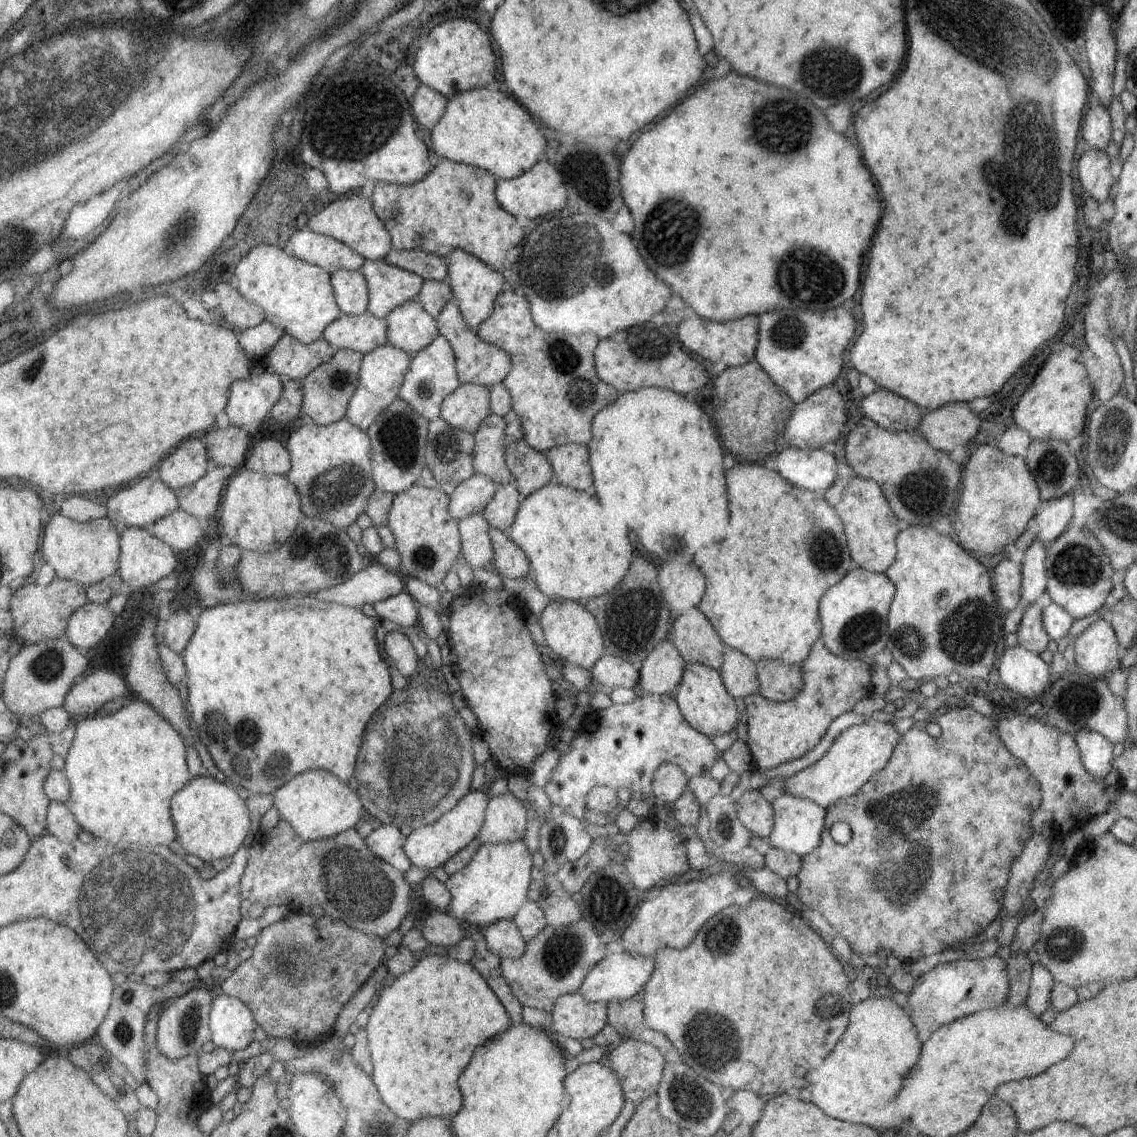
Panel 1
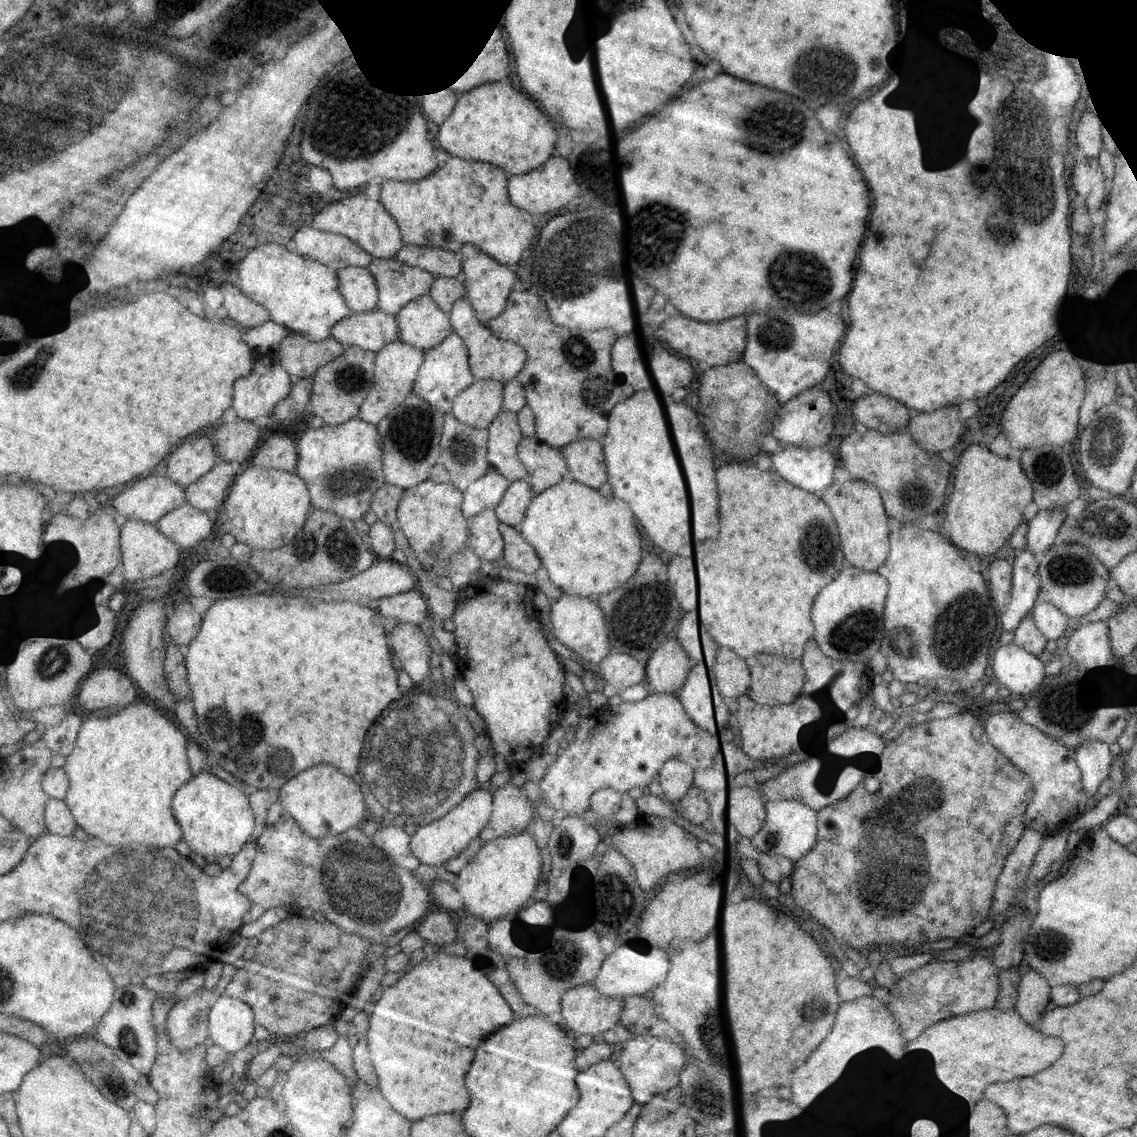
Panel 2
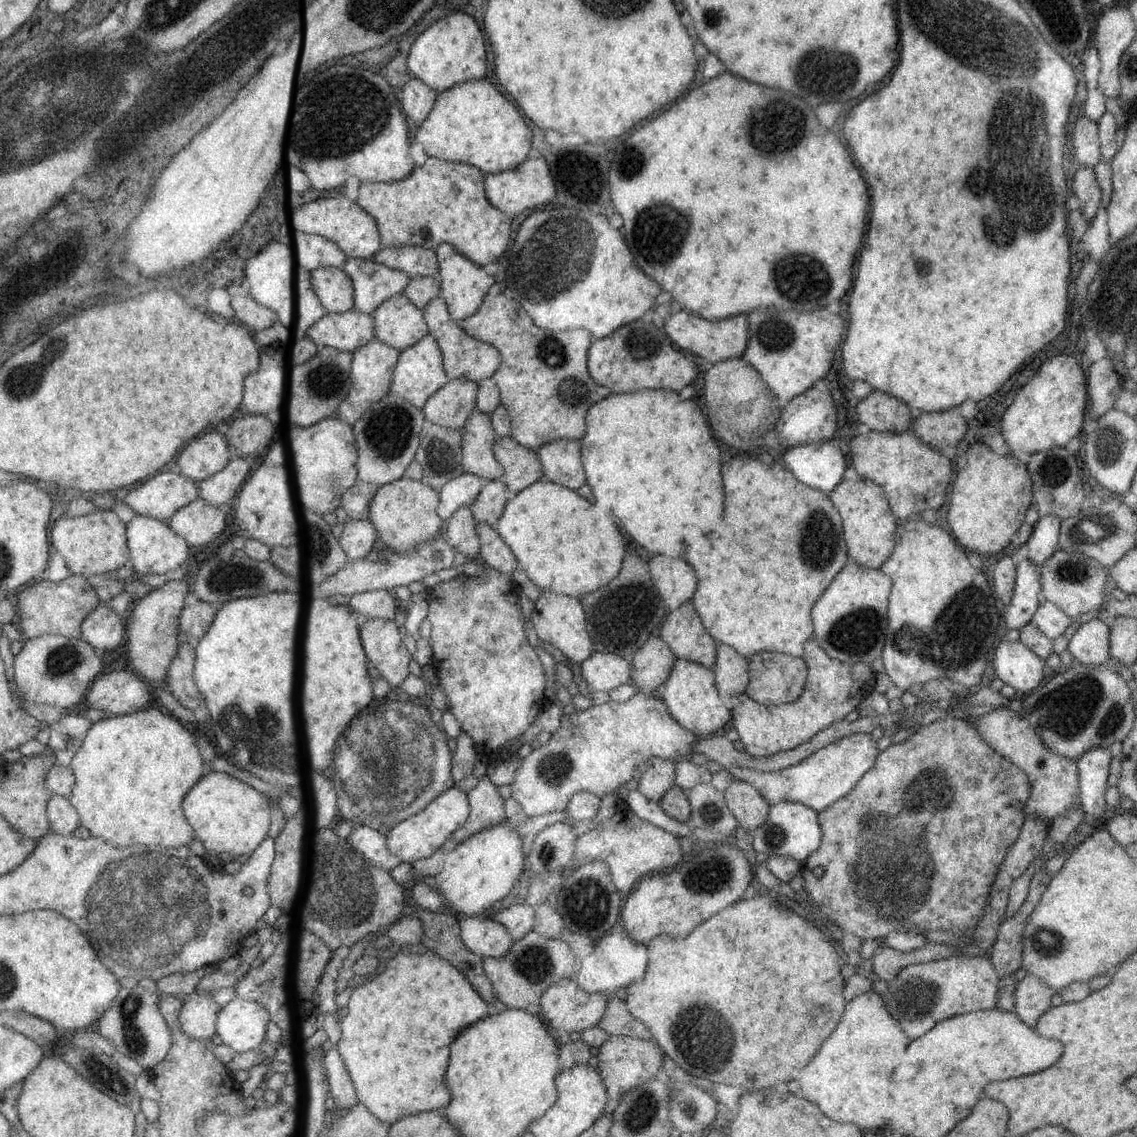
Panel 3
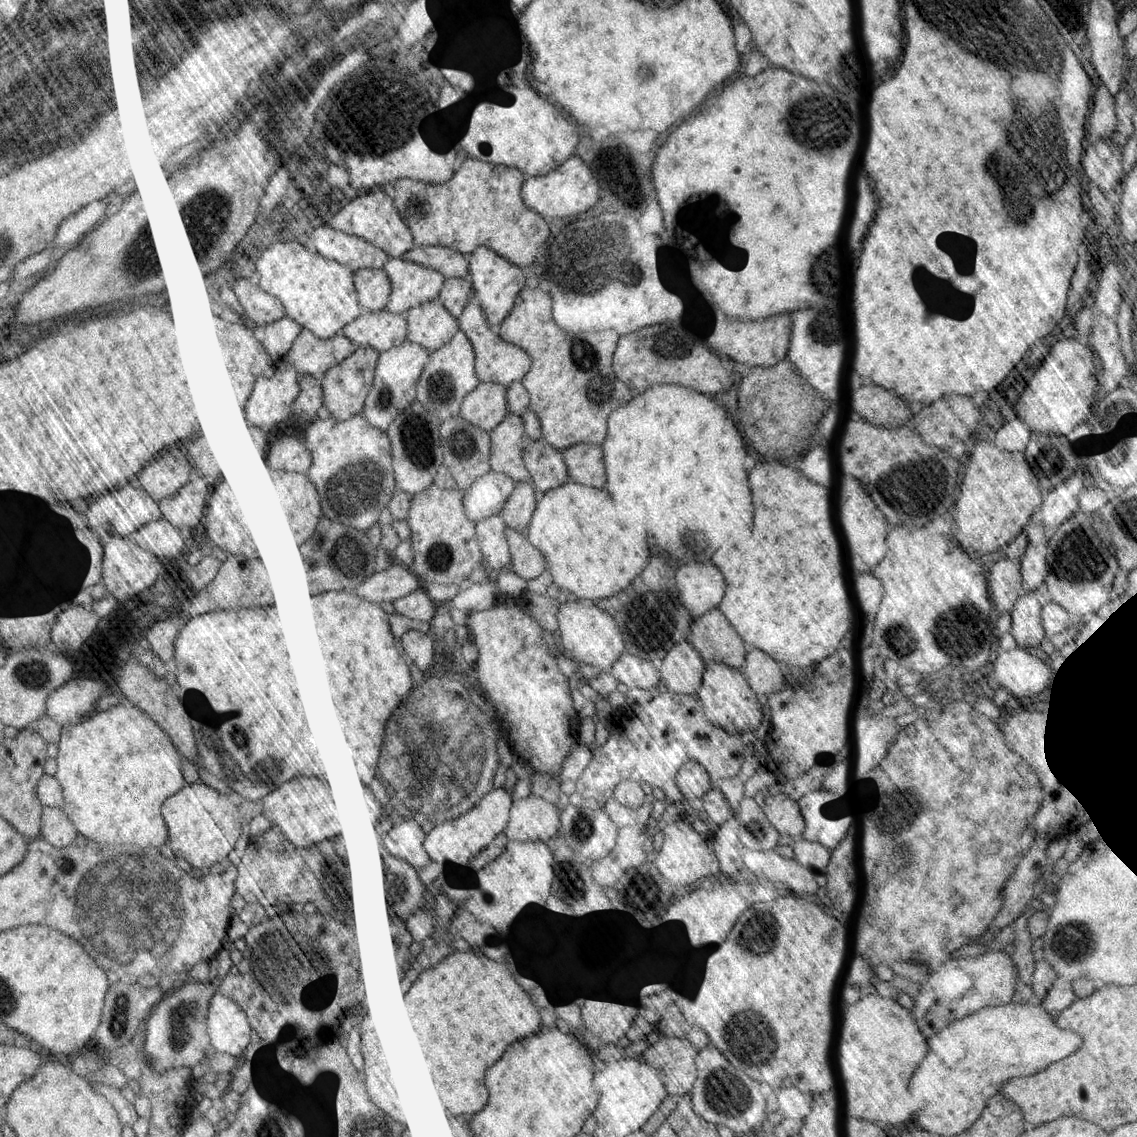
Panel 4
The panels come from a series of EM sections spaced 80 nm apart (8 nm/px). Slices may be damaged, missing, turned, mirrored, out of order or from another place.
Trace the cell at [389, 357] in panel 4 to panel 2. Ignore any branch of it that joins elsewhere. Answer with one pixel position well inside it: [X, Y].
[396, 364]

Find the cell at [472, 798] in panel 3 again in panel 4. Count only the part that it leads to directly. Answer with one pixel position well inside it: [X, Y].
[532, 820]

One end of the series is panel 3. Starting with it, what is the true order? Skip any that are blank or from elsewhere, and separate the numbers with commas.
3, 2, 1, 4

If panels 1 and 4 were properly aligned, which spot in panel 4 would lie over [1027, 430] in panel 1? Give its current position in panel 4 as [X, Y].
[1026, 426]

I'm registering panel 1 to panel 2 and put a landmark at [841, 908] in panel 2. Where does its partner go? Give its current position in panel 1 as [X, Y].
[851, 907]

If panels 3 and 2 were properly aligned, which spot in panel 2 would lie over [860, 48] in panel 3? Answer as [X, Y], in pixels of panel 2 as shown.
[857, 49]

